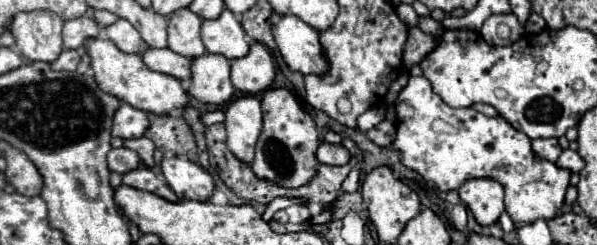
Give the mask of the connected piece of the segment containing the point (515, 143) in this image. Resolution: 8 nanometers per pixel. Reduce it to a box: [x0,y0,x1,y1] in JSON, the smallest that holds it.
[394,76,570,224]

